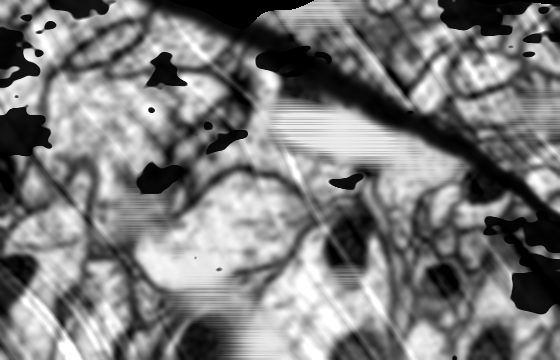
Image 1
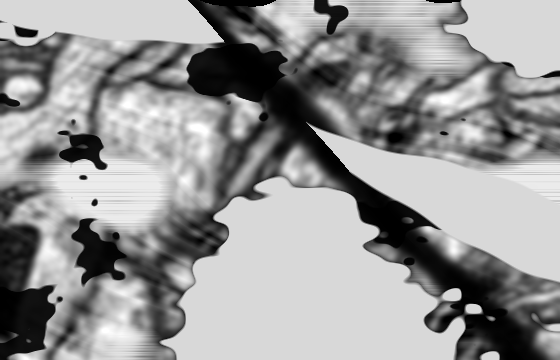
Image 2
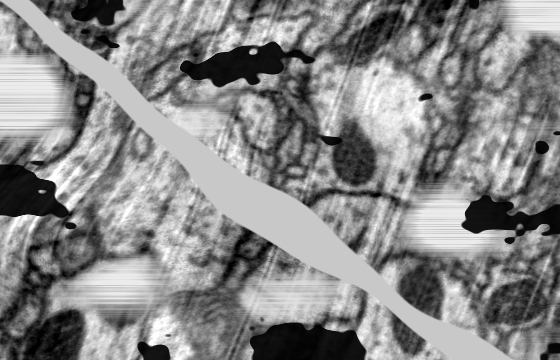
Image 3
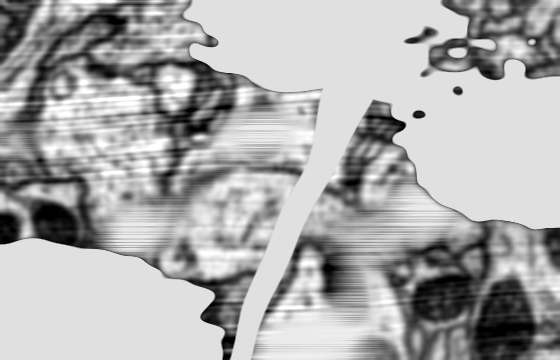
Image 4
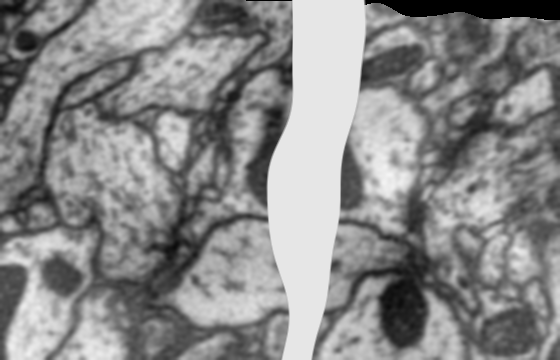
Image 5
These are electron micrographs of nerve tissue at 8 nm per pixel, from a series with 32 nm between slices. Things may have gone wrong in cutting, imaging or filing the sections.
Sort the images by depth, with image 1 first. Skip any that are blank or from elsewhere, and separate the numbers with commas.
1, 2, 5, 3, 4

